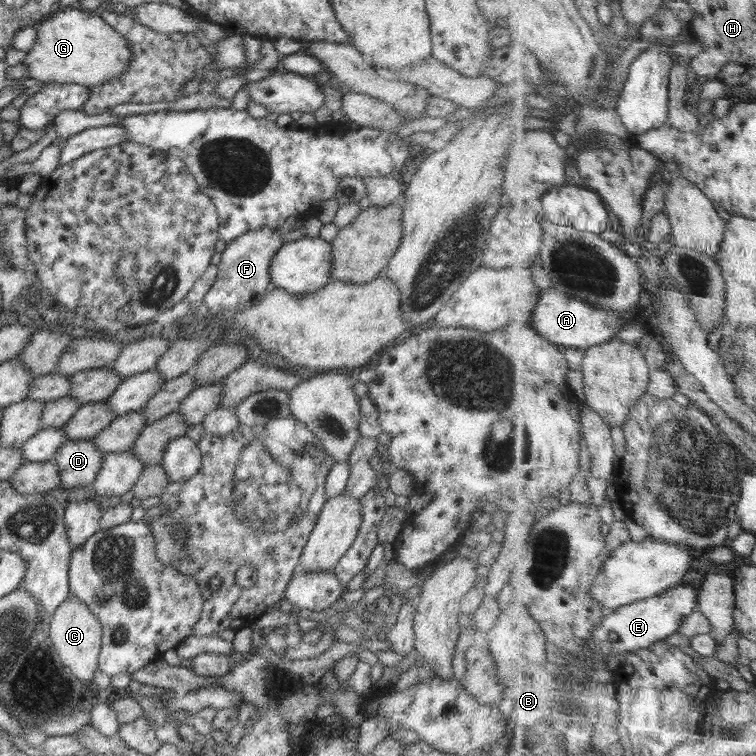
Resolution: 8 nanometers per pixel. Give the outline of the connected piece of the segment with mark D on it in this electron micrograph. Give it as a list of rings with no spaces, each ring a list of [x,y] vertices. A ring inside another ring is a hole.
[[[67,440],[54,455],[61,486],[90,489],[100,471],[103,456],[88,440]]]

